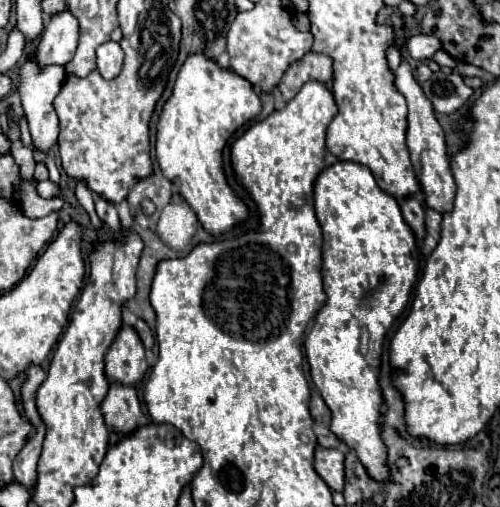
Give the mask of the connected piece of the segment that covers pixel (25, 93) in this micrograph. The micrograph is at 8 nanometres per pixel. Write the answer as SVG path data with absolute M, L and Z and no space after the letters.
M30 54L26 58L26 62L20 66L20 86L18 86L18 94L22 98L22 106L24 106L24 116L28 118L28 126L30 126L30 134L34 140L34 146L40 150L52 150L52 146L58 140L58 114L52 106L54 98L58 96L62 82L66 78L66 70L64 66L40 66L36 62L36 54Z

